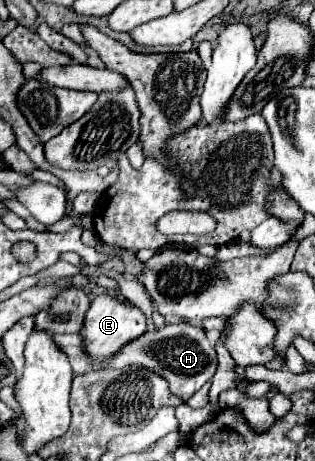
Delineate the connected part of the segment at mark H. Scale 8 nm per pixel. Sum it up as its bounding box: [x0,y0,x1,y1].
[105,320,217,400]

